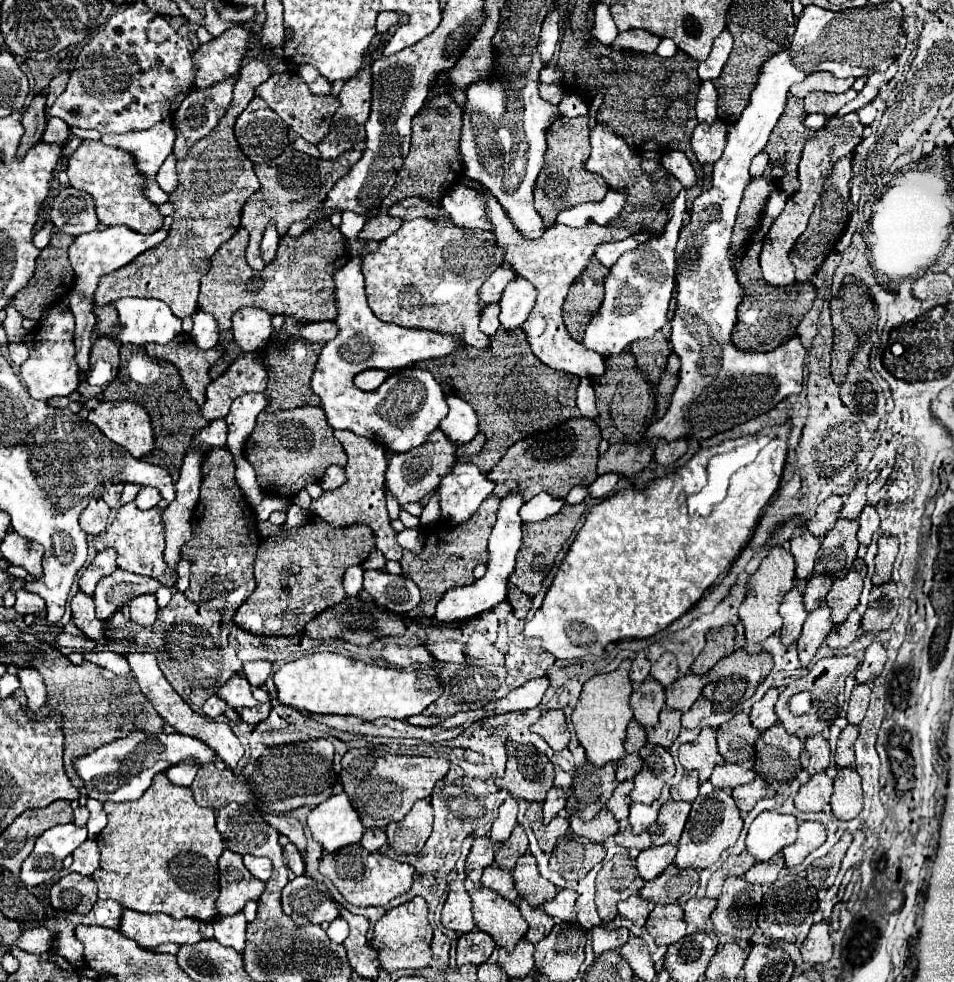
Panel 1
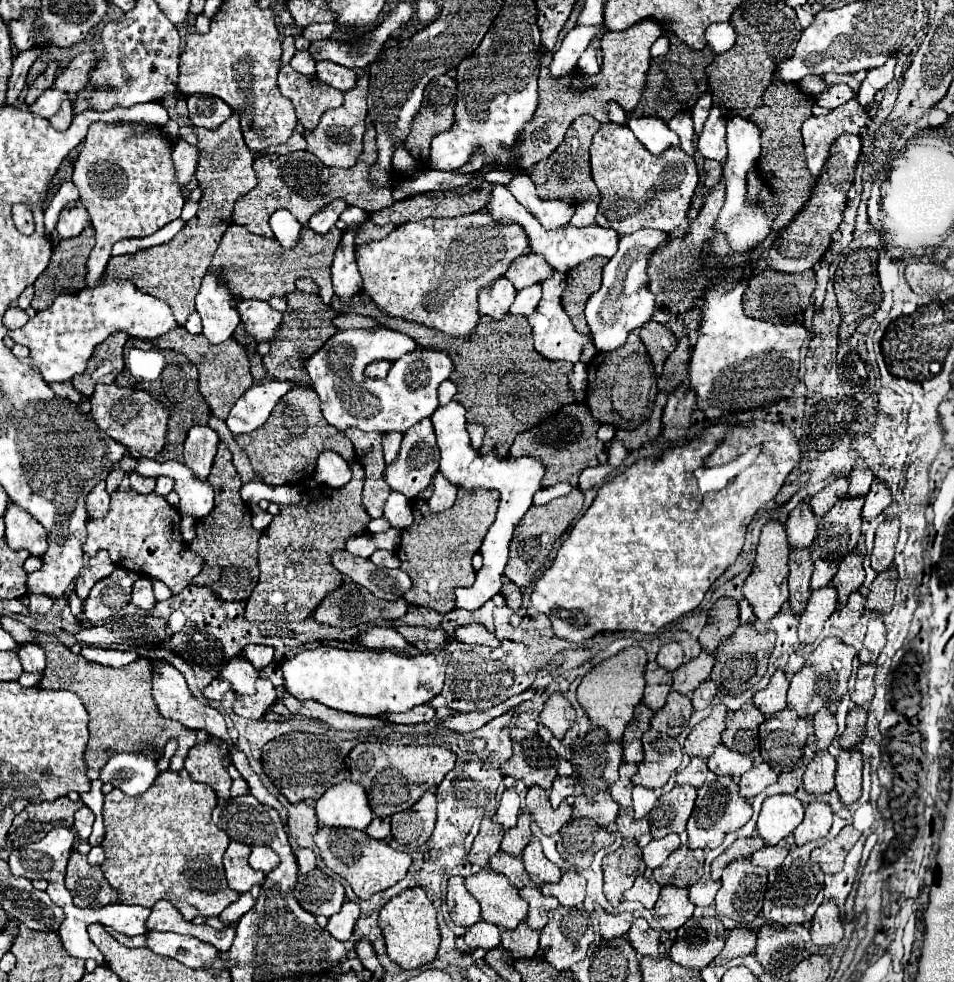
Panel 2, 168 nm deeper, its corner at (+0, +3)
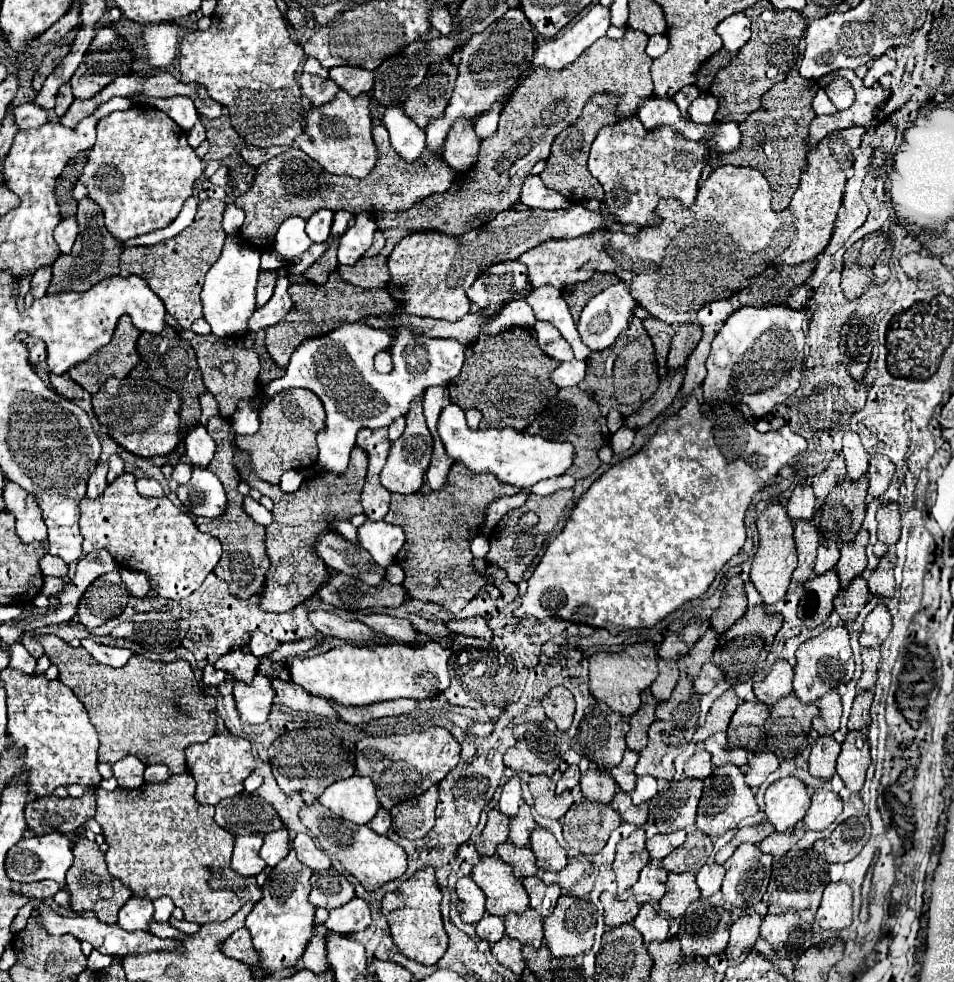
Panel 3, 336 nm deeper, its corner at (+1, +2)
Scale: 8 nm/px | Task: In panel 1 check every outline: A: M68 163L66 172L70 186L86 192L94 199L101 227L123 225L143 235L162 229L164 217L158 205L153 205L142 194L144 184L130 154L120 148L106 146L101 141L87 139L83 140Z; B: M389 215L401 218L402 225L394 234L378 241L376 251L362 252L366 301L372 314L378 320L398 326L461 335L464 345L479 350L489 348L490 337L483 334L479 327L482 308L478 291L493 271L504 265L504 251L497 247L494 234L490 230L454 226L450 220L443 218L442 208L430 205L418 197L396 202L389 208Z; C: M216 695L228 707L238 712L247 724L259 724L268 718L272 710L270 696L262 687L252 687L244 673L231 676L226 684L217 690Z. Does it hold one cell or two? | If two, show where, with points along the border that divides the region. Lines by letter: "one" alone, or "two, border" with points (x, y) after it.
A: one
B: two, border (442, 218), (423, 216), (402, 221)
C: two, border (252, 687), (251, 694), (256, 703), (253, 706), (244, 707), (238, 712)

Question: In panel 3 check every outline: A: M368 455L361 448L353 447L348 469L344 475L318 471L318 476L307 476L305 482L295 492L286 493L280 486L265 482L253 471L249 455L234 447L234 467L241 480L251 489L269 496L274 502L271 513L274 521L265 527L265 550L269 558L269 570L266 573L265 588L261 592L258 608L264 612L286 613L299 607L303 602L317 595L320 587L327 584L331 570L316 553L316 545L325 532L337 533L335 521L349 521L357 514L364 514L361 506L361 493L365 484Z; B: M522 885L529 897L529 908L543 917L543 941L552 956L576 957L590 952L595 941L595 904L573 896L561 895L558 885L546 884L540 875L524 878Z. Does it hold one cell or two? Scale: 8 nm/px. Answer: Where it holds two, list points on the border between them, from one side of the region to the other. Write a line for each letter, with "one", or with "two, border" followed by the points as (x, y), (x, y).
A: one
B: two, border (561, 895), (557, 898), (552, 910), (543, 917)

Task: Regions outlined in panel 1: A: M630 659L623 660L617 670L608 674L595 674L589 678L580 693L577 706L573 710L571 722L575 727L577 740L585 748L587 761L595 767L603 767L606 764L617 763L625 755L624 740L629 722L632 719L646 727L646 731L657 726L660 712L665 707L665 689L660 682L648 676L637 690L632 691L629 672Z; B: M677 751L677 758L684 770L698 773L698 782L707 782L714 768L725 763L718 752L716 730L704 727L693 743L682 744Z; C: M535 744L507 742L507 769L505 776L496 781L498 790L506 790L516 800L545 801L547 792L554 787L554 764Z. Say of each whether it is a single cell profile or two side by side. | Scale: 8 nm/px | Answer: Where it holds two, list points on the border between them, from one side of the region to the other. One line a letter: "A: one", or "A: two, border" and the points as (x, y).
A: two, border (632, 691), (629, 697), (629, 706), (634, 718)
B: one
C: one

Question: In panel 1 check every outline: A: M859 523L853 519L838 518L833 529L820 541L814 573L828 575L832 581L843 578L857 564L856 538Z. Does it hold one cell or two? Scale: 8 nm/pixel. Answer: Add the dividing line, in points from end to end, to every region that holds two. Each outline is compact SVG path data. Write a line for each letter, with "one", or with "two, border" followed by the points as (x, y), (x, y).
A: one

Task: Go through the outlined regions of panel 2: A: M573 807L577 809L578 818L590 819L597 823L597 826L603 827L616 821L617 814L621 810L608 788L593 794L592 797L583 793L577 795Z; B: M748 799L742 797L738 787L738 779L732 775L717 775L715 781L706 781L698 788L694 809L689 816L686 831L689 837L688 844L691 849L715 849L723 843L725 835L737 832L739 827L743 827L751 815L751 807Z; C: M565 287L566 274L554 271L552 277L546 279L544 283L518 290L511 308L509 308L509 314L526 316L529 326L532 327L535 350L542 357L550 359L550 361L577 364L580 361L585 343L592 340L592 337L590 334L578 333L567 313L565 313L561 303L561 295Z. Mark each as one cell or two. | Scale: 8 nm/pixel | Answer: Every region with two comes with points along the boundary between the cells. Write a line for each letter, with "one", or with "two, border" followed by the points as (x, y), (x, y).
A: one
B: one
C: two, border (541, 284), (541, 297), (538, 305), (534, 311), (526, 316)

